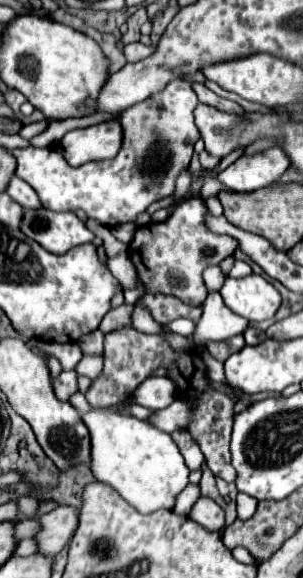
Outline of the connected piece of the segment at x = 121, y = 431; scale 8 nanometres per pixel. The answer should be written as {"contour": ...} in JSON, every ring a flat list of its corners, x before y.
{"contour":[[115,407,111,409,93,409,83,415,83,423,91,433,91,445,95,445,95,453,91,453,91,471,97,481,111,485,129,505,133,505,141,513,153,513,159,509,173,509,177,495,189,483,189,469,179,453,179,447,171,439,171,435,161,433,151,427,147,421,121,415]]}

